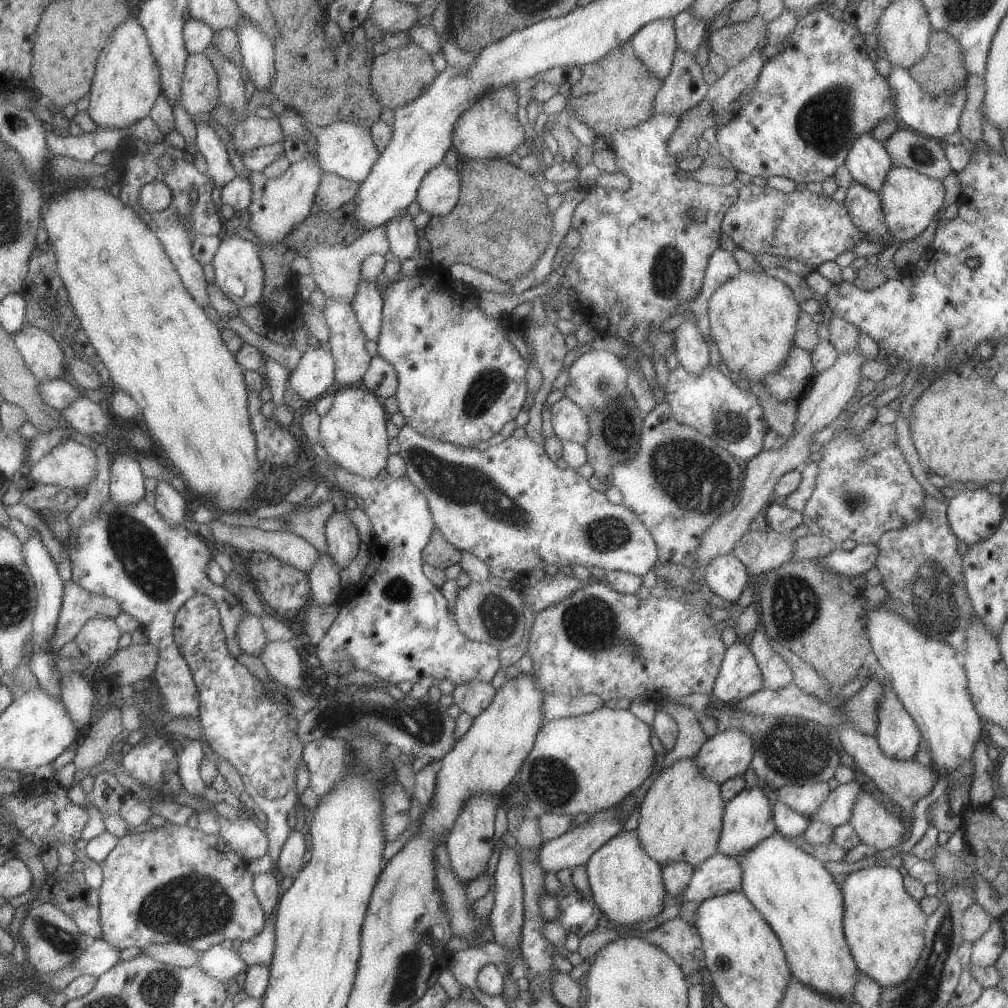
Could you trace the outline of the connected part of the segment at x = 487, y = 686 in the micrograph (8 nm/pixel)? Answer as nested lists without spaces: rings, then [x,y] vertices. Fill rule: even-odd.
[[[474,680],[474,682],[460,684],[454,688],[453,703],[457,704],[460,710],[466,712],[471,718],[476,718],[492,704],[496,691],[492,683]]]

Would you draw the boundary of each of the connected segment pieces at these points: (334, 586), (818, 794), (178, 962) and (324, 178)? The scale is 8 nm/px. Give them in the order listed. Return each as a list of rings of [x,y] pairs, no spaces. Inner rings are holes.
[[[320,554],[310,570],[311,599],[319,605],[338,603],[344,588],[340,584],[340,568],[330,556]]]
[[[827,782],[814,784],[786,785],[779,790],[779,801],[790,806],[796,813],[810,819],[821,803],[830,794]]]
[[[182,943],[152,944],[142,952],[158,962],[176,967],[196,967],[200,960],[199,952]]]
[[[322,172],[315,202],[326,212],[340,208],[343,204],[355,200],[360,185],[337,174]]]

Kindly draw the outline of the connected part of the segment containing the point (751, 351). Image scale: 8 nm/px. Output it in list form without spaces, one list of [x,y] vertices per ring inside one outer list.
[[[740,271],[736,278],[730,278],[724,282],[708,301],[707,312],[711,324],[711,334],[722,362],[732,372],[738,374],[749,382],[764,382],[764,376],[774,374],[788,358],[792,346],[794,346],[794,334],[796,334],[797,322],[801,313],[800,305],[790,286],[776,280],[770,272]]]

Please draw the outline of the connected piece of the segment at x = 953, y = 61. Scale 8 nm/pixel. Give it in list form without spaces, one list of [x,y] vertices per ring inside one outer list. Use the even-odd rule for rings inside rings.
[[[946,30],[932,31],[926,56],[909,71],[924,92],[937,98],[944,92],[965,88],[969,74],[958,40]]]

